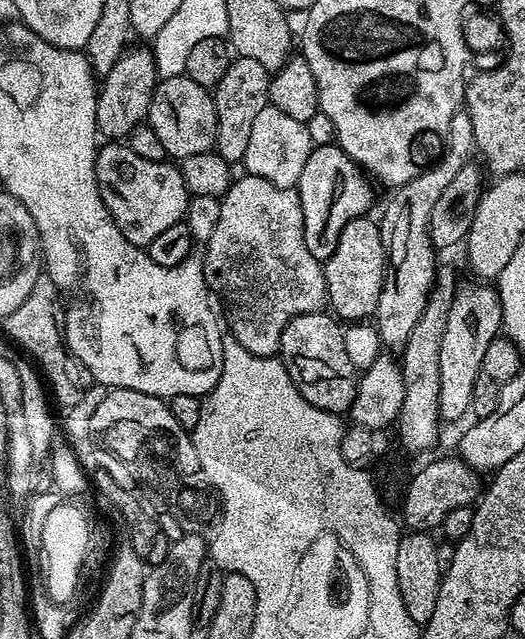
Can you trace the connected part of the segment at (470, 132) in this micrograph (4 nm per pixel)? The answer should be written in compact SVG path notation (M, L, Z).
M461 110L454 114L446 133L447 140L448 148L446 144L442 155L431 168L426 168L422 174L395 189L393 196L396 197L388 208L389 220L382 224L387 240L388 267L384 270L384 285L378 298L374 325L385 349L403 349L410 332L414 330L414 324L418 318L422 318L422 310L426 310L426 298L432 289L432 279L438 267L438 252L432 247L428 233L430 210L434 210L434 202L438 202L450 178L454 178L454 174L458 174L458 170L469 163L468 151L471 153L474 148L474 126L467 111Z

